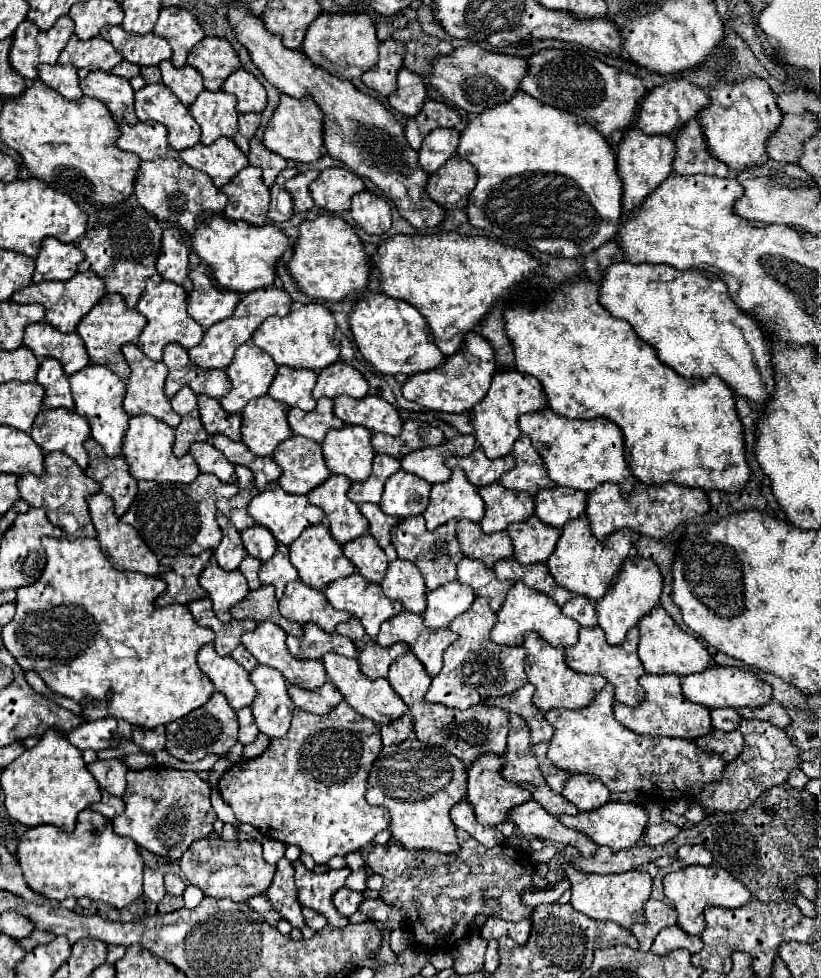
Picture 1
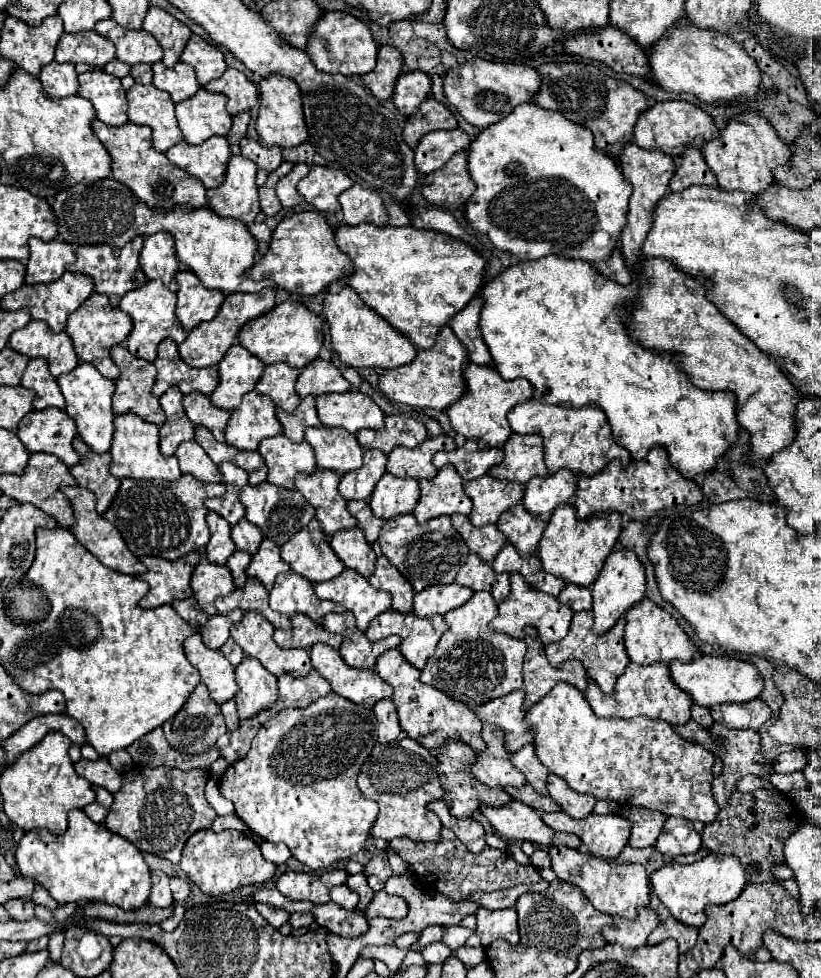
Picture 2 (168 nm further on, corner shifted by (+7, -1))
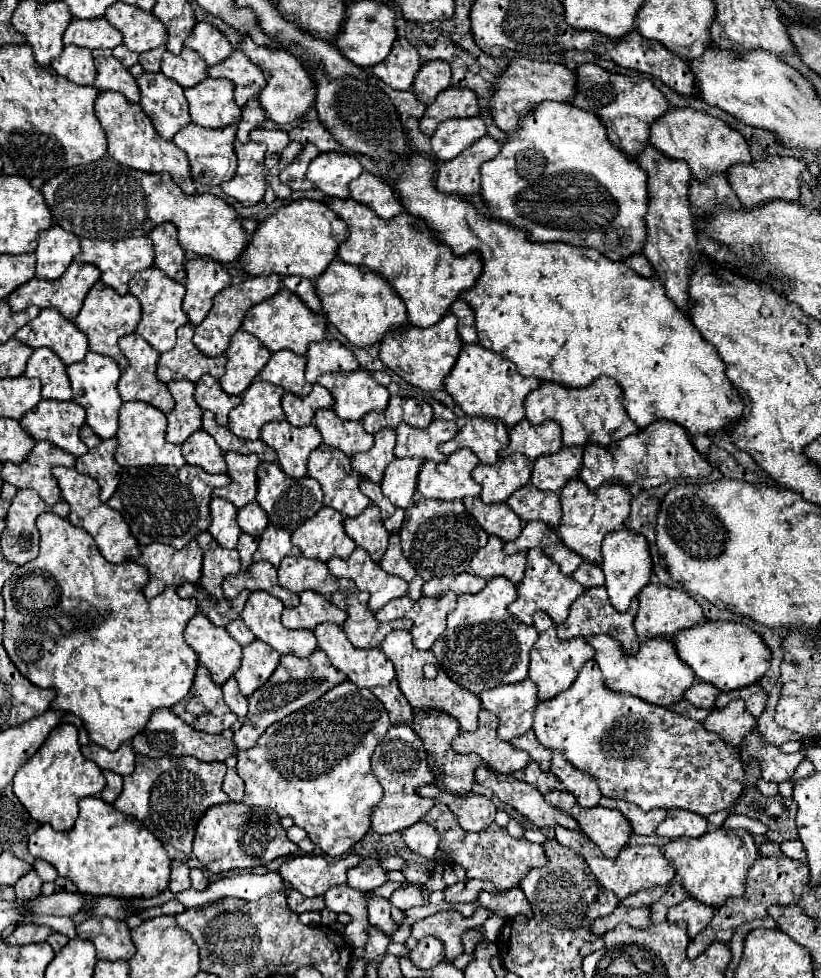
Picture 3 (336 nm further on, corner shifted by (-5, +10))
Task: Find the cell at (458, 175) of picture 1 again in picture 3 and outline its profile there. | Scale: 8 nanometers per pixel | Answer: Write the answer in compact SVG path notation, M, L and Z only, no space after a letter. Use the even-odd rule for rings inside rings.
M483 136L483 140L477 140L467 148L467 152L461 152L455 156L455 160L443 162L437 170L437 190L447 194L459 194L469 196L477 194L481 190L481 176L479 166L483 160L491 160L501 150L499 142L491 136Z

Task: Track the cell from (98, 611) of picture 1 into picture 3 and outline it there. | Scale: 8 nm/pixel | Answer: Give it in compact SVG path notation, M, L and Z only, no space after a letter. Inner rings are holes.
M41 514L37 518L37 528L41 532L41 550L39 550L39 556L31 562L27 562L25 566L19 566L11 580L7 580L7 584L3 586L3 600L5 600L5 638L3 638L3 646L9 654L9 658L13 660L13 664L17 666L17 670L27 676L35 686L39 688L49 688L53 686L57 690L57 698L53 700L51 708L57 708L57 710L67 710L75 716L79 716L83 722L85 722L85 728L89 732L89 738L91 742L99 744L99 746L105 746L107 750L117 750L123 742L129 742L135 734L139 734L147 720L151 718L151 714L159 708L171 708L175 706L179 700L183 700L189 690L191 690L191 684L195 680L195 668L199 666L199 656L197 652L185 644L185 638L183 638L183 632L185 632L185 626L187 622L197 614L197 600L195 598L189 598L189 600L183 600L179 598L177 590L175 588L165 588L165 592L157 598L151 598L147 600L143 596L143 588L147 586L147 568L137 564L137 562L125 562L125 564L111 564L105 560L105 556L95 548L95 542L91 540L91 534L89 532L83 532L81 528L73 526L69 520L63 520L55 514Z

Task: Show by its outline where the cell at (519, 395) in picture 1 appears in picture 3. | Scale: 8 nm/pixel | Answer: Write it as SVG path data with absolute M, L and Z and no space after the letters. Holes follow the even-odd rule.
M465 344L455 368L445 378L445 390L451 394L453 402L467 414L467 416L483 416L483 418L497 418L503 420L505 426L515 426L525 420L523 400L529 392L539 388L539 380L529 376L519 376L515 364L511 360L499 356L497 352L489 352L479 344Z

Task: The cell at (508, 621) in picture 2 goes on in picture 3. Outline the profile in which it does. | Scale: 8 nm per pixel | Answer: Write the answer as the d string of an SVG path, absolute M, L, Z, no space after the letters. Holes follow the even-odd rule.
M529 550L527 552L527 568L525 568L525 578L523 582L517 586L517 600L507 608L511 612L511 616L523 624L533 624L533 614L537 610L543 610L551 616L551 620L555 624L563 624L563 620L567 620L569 614L569 606L575 598L579 598L585 592L585 588L581 584L577 584L571 576L565 576L559 572L559 566L549 560L549 556L545 556L541 550Z

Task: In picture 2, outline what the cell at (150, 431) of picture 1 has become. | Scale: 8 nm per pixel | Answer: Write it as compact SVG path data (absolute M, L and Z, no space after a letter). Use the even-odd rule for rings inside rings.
M125 413L125 415L117 415L113 419L115 425L115 437L113 437L113 445L111 445L111 455L113 461L109 465L109 471L113 477L123 479L123 477L131 477L131 479L165 479L165 481L175 481L181 477L181 469L175 457L165 457L159 451L159 427L153 423L143 421L141 417L133 415L133 413Z

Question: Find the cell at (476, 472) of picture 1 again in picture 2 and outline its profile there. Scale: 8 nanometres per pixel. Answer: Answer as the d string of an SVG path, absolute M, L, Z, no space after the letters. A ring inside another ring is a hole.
M467 439L461 447L449 451L449 453L447 451L435 453L435 457L433 457L433 465L437 469L441 469L445 463L453 463L465 481L483 477L493 465L497 465L501 461L503 461L503 451L499 447L479 449L479 443L475 439Z

